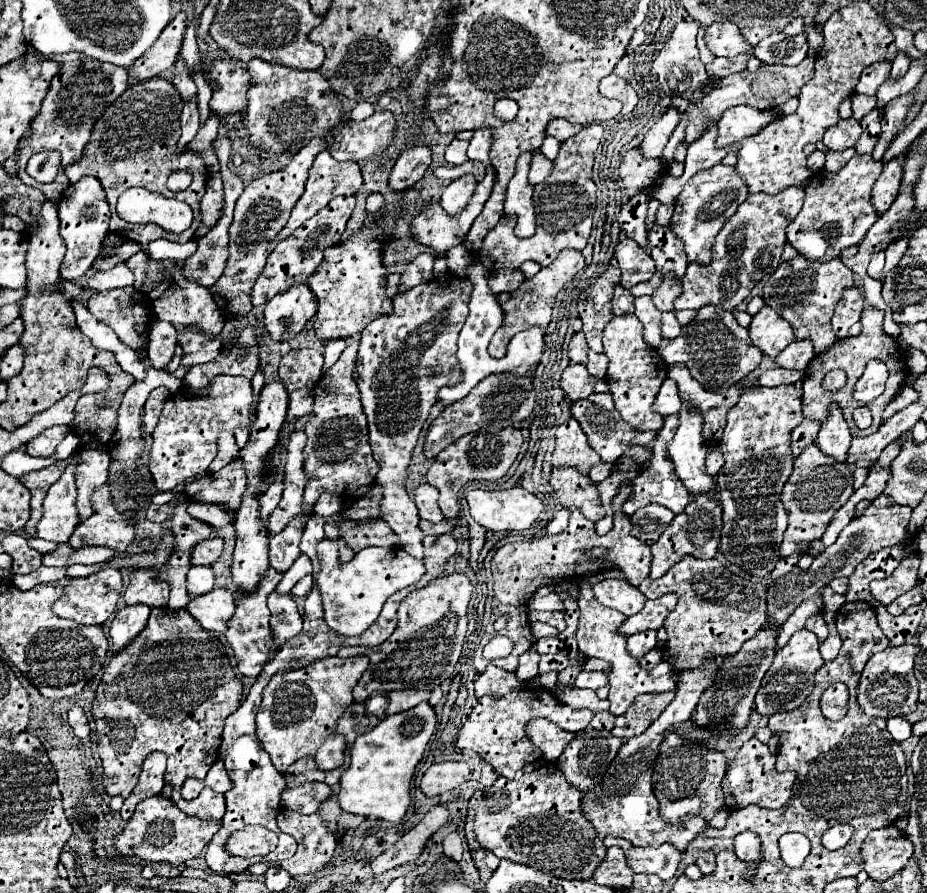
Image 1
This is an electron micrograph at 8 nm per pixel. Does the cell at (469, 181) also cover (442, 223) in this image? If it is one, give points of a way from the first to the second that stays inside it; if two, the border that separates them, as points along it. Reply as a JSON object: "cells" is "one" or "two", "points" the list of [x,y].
{"cells":"two","points":[[440,201],[443,210],[449,216],[459,215],[471,201],[478,183]]}

